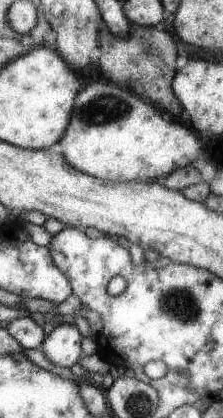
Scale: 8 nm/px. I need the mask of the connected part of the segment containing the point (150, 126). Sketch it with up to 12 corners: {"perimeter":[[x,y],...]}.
{"perimeter":[[113,82],[74,104],[62,158],[106,181],[154,181],[202,150]]}

